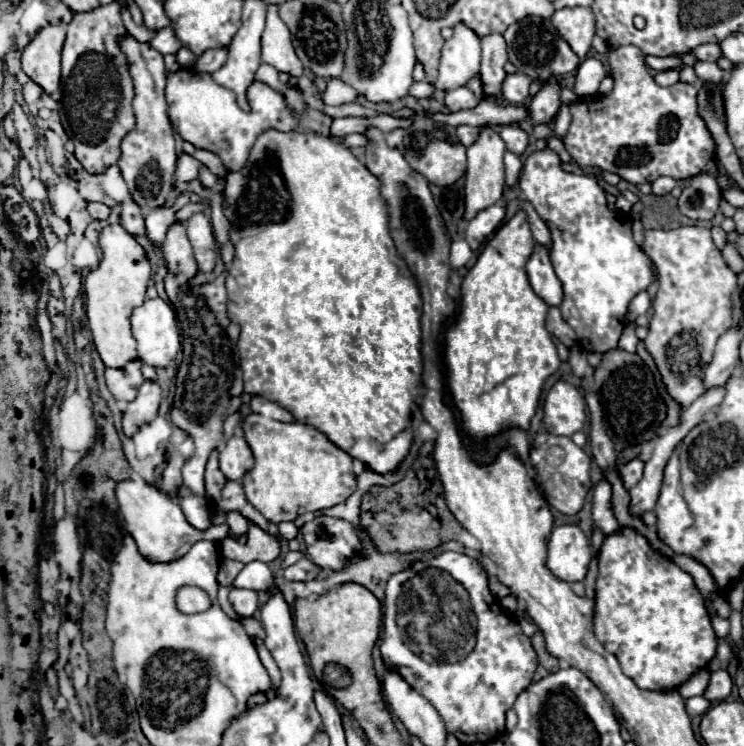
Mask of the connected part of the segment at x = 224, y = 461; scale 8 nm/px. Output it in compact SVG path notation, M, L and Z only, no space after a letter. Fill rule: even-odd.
M229 438L225 448L219 452L219 468L227 480L241 480L245 472L253 468L253 454L245 438Z

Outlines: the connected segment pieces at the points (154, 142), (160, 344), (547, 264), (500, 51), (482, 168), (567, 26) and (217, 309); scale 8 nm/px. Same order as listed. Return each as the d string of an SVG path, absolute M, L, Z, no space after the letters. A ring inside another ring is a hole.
M125 36L121 40L121 50L125 52L129 60L129 72L135 82L135 116L137 126L133 132L129 132L121 142L121 160L119 170L123 174L123 180L129 186L129 192L139 208L153 210L167 202L167 196L173 190L173 178L175 178L175 134L167 116L167 102L165 102L165 64L163 54L151 48L151 44L141 44L131 36Z
M161 298L145 300L139 308L133 310L133 316L131 316L131 332L133 332L133 338L137 342L139 358L145 364L149 364L149 366L165 368L165 366L169 366L175 360L177 352L181 350L181 338L179 338L179 328L177 328L175 312Z
M541 244L535 246L535 250L527 262L527 276L539 298L543 298L549 306L561 304L561 300L563 300L561 282L557 280L557 276L553 272L547 248L541 248Z
M501 34L485 36L481 40L481 86L485 100L495 100L501 96L501 84L507 76L503 66L507 62L507 44Z
M483 128L479 134L479 140L467 148L467 172L465 172L465 212L463 218L471 220L477 216L477 212L493 206L501 196L505 188L505 170L503 170L503 154L505 154L505 142L497 132L491 128Z
M585 6L561 8L551 16L551 22L559 30L559 34L565 38L565 42L573 48L573 52L581 60L585 60L591 48L591 40L595 36L593 10Z
M167 272L165 274L165 292L175 306L177 320L183 334L183 362L177 370L175 382L175 400L171 410L171 420L177 428L187 432L195 442L195 454L187 460L183 468L185 486L193 494L203 494L203 472L209 460L209 454L225 442L223 422L229 408L229 388L239 366L239 354L235 344L227 336L227 290L223 280L213 280L201 286L189 286L181 282L179 276Z

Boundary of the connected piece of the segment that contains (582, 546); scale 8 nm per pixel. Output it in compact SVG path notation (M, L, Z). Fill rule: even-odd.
M575 524L553 528L549 538L547 568L565 582L581 582L591 560L589 538Z

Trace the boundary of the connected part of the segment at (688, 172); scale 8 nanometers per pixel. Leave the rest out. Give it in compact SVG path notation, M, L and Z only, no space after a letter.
M627 46L627 48L617 48L607 52L609 64L611 64L611 74L615 80L613 94L611 96L593 96L587 100L579 100L571 104L573 122L571 128L565 136L565 146L571 158L581 166L581 168L599 168L607 172L619 174L623 180L631 184L643 184L643 182L653 182L659 176L671 176L675 180L691 178L695 174L707 172L715 176L715 148L713 148L713 138L709 132L705 132L705 122L697 116L697 90L691 84L677 82L669 88L661 88L655 84L653 78L649 78L649 70L645 64L645 58L639 48Z

